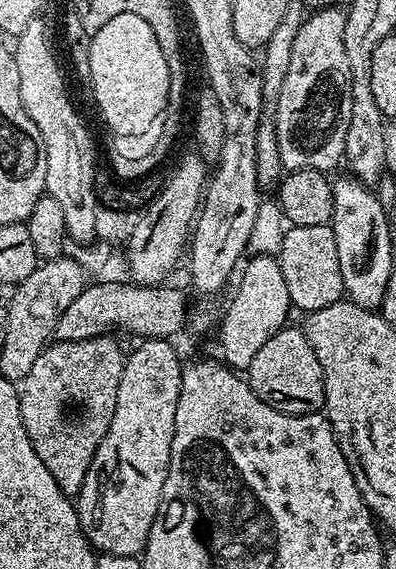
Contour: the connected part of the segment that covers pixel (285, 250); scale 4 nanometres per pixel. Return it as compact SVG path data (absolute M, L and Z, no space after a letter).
M291 225L282 240L278 257L282 276L286 276L286 289L297 311L321 310L345 297L342 268L338 268L338 243L334 240L331 225Z

